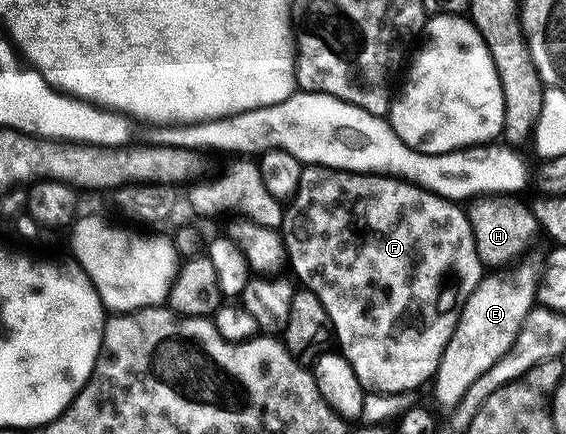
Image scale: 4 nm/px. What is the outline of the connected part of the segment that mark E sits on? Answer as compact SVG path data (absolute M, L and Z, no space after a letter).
M490 272L483 277L482 282L474 290L472 296L468 298L462 309L460 320L456 324L456 332L452 332L452 340L448 340L448 348L444 348L444 356L440 360L438 370L432 379L434 386L434 398L442 406L457 407L464 395L470 393L472 384L496 364L512 348L524 320L529 316L530 311L536 305L536 294L532 289L532 282L526 278L517 278L510 272Z

